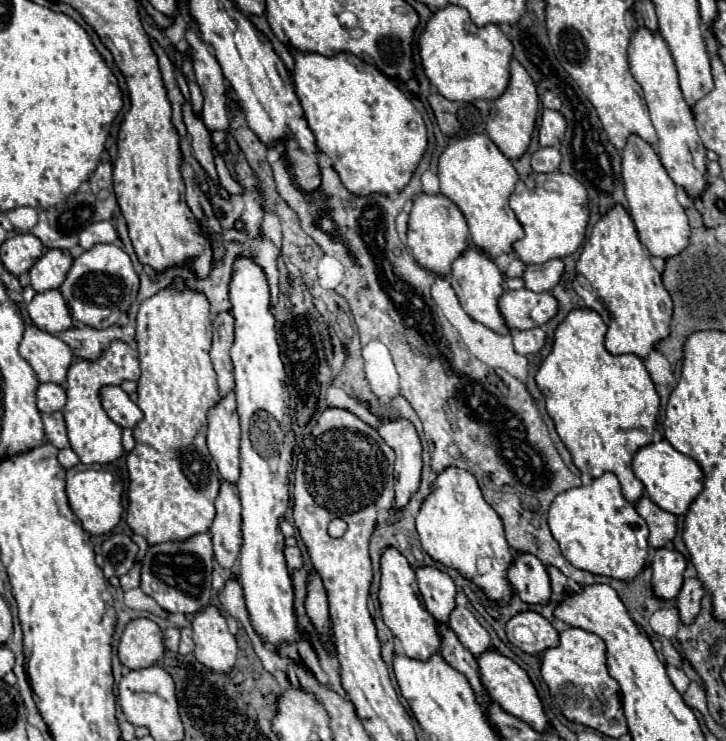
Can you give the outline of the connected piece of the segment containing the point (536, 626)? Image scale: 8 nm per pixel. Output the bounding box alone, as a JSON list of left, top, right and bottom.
[506,610,558,654]

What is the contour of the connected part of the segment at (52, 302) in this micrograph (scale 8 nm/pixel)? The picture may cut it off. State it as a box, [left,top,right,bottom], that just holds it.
[28,290,72,334]

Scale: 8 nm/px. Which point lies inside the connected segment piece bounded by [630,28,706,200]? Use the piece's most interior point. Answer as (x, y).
(683, 155)

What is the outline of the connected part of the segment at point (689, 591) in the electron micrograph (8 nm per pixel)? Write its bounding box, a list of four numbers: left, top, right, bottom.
[676,578,704,624]

